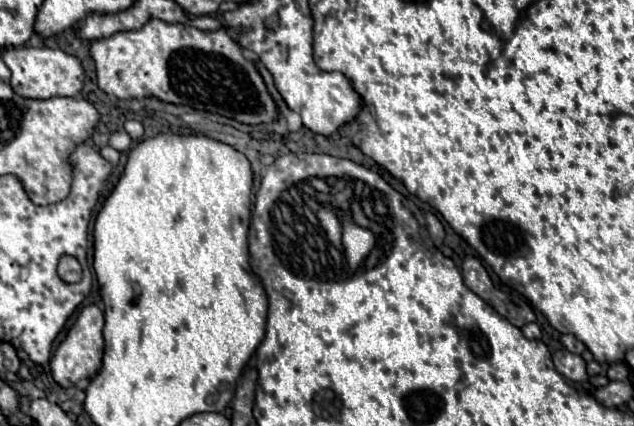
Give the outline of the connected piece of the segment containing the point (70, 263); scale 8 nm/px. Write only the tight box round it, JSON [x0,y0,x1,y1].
[57,256,83,282]

